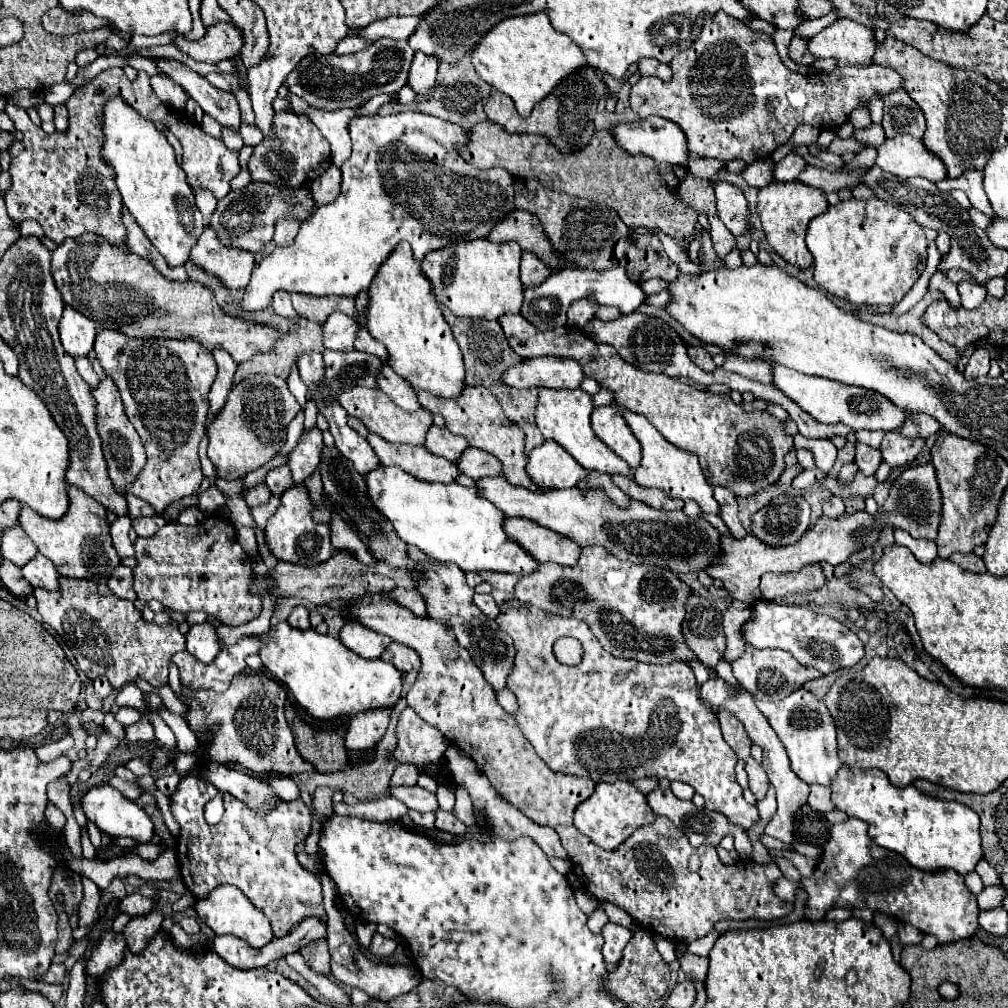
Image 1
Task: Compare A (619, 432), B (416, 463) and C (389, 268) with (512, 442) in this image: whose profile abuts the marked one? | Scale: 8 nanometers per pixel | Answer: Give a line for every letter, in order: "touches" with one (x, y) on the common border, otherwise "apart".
A: apart
B: apart
C: touches (442, 396)

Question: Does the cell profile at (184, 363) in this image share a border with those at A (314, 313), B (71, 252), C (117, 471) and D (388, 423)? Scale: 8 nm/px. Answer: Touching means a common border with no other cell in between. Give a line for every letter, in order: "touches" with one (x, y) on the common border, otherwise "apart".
A: apart
B: touches (158, 337)
C: touches (133, 428)
D: apart

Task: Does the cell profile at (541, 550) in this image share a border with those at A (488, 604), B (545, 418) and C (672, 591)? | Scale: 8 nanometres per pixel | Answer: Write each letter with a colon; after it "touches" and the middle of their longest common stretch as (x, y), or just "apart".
A: apart
B: apart
C: touches (564, 564)

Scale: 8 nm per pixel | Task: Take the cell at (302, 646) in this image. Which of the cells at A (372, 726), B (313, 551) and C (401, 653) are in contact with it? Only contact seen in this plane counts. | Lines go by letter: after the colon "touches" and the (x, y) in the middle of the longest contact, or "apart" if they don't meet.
A: touches (370, 708)
B: apart
C: touches (392, 664)

